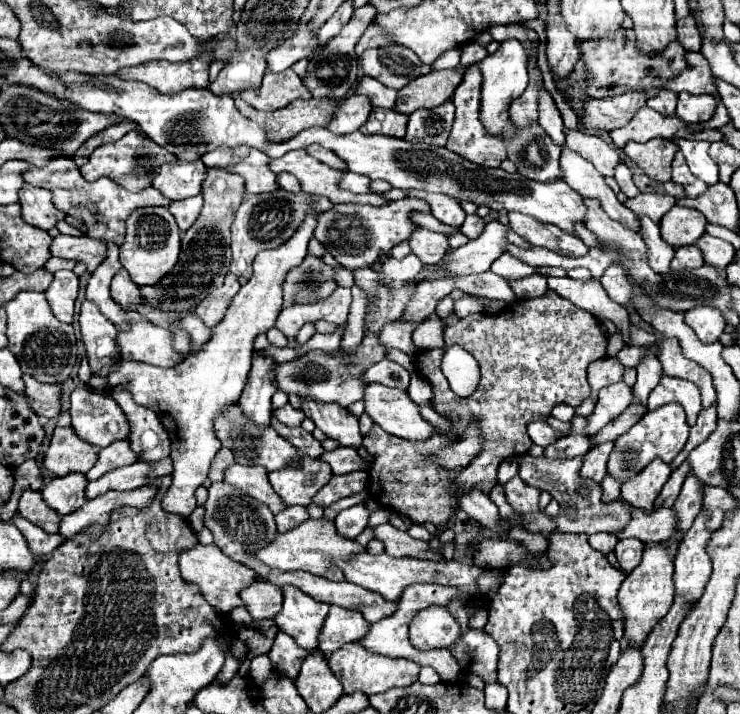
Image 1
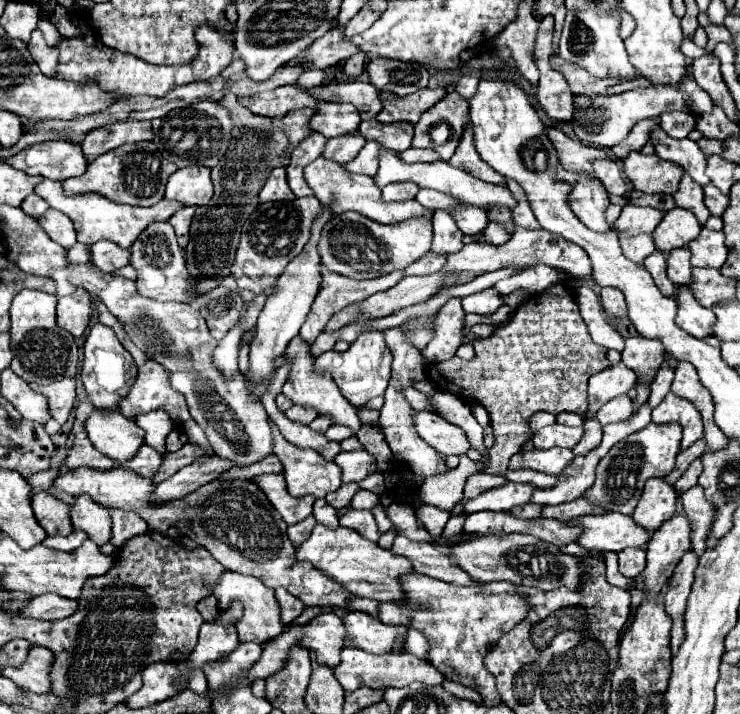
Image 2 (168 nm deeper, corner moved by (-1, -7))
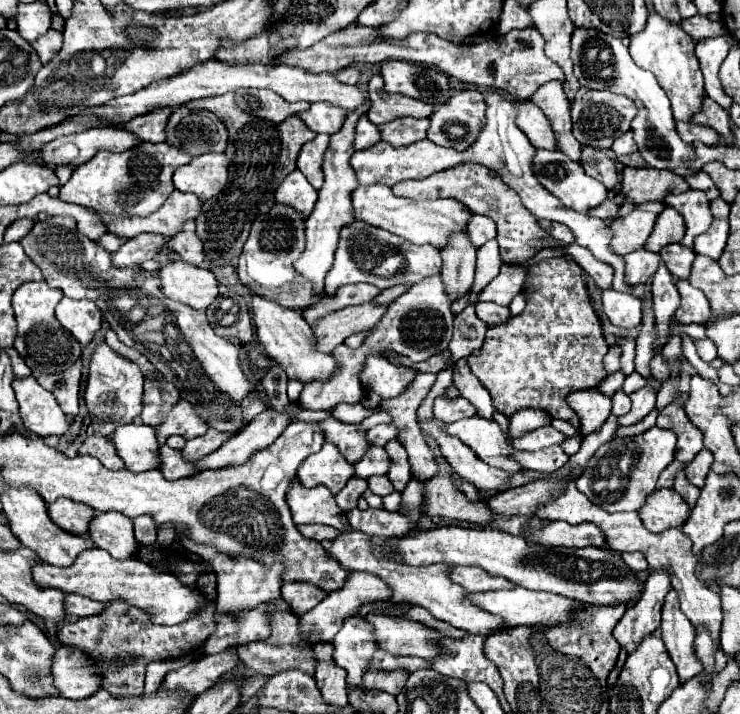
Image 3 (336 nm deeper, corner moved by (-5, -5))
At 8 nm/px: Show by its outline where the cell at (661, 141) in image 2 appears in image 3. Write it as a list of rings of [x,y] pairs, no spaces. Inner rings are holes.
[[[574,29],[572,35],[572,61],[574,61],[574,75],[578,81],[588,87],[588,89],[608,89],[618,95],[626,95],[628,99],[634,101],[638,107],[636,117],[632,119],[632,133],[634,141],[638,145],[638,151],[642,153],[644,161],[654,167],[654,169],[670,169],[676,173],[684,171],[686,175],[694,175],[694,171],[682,167],[684,161],[692,159],[692,147],[686,145],[680,135],[676,133],[670,101],[664,95],[662,87],[658,85],[656,77],[650,71],[640,69],[624,43],[612,35],[604,35],[600,31],[584,31],[584,29]]]

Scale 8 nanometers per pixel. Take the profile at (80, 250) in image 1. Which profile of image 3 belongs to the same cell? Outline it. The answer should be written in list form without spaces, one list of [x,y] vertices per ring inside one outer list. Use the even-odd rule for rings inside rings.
[[[138,235],[128,239],[120,251],[112,253],[112,263],[118,267],[142,265],[146,259],[152,259],[158,251],[162,251],[166,241],[168,239],[162,235]]]

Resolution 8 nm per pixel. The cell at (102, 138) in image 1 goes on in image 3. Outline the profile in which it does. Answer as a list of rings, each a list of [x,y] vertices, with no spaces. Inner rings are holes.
[[[168,109],[152,111],[152,115],[142,115],[142,117],[132,119],[132,123],[126,123],[124,129],[136,133],[144,141],[162,143],[162,141],[166,141],[166,123],[172,113],[174,113],[174,109],[172,111],[168,111]]]

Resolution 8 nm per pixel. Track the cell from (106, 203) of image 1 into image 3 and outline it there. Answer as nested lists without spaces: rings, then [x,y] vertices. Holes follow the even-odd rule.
[[[174,191],[166,199],[166,203],[150,217],[132,217],[132,219],[110,217],[110,215],[100,215],[100,217],[108,225],[108,231],[120,237],[130,239],[140,233],[160,233],[164,237],[174,237],[184,229],[184,223],[188,219],[196,219],[200,209],[202,203],[196,195]]]

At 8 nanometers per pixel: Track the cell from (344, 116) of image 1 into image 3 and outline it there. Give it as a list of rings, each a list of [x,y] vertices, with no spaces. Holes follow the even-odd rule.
[[[312,103],[310,109],[302,111],[298,117],[306,123],[310,131],[334,135],[336,131],[340,131],[346,119],[346,111],[340,107],[332,107],[328,103]]]

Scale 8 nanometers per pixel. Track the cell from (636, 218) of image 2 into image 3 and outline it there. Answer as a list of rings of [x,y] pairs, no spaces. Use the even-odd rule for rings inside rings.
[[[634,209],[626,217],[614,219],[610,225],[610,231],[612,231],[610,249],[616,255],[626,255],[626,253],[642,247],[654,229],[656,217],[658,215],[654,215],[654,213]]]

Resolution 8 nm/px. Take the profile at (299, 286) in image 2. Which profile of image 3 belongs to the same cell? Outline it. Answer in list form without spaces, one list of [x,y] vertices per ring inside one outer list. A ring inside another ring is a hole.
[[[366,101],[356,111],[348,111],[342,129],[330,137],[330,145],[328,145],[328,149],[324,153],[324,161],[322,161],[324,185],[318,191],[318,201],[314,205],[314,211],[306,219],[306,251],[294,263],[296,271],[300,275],[308,277],[316,285],[316,291],[324,289],[324,277],[326,277],[326,273],[332,267],[334,251],[338,247],[340,229],[356,221],[354,207],[352,207],[352,191],[358,187],[358,179],[356,179],[356,173],[354,173],[354,169],[350,165],[350,157],[356,151],[354,149],[354,127],[356,127],[358,119],[368,113],[368,109],[370,109],[370,103]]]

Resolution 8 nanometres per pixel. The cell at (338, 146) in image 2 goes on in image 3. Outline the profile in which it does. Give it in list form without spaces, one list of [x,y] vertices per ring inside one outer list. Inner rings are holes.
[[[362,117],[356,125],[356,139],[354,139],[354,147],[356,149],[368,149],[372,145],[376,145],[380,141],[380,129],[378,125],[370,123],[366,117]]]

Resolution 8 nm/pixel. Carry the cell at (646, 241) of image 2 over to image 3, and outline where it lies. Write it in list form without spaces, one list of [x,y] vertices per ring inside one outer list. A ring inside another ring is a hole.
[[[640,247],[640,249],[624,255],[624,261],[626,261],[624,283],[630,287],[636,287],[640,283],[646,283],[646,279],[656,273],[656,269],[660,265],[660,255],[650,253],[644,247]]]

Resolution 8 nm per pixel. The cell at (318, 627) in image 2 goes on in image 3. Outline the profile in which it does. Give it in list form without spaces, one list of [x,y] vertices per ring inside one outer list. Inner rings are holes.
[[[364,617],[346,619],[342,629],[332,641],[334,661],[346,669],[348,683],[360,685],[362,675],[368,671],[374,651],[378,649],[374,627]]]

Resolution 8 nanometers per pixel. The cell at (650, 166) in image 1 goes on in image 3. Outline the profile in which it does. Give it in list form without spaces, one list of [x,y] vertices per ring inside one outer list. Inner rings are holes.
[[[624,167],[622,171],[620,193],[634,205],[648,201],[664,201],[666,195],[684,193],[688,189],[690,187],[684,181],[684,177],[672,171],[636,169],[636,167]]]

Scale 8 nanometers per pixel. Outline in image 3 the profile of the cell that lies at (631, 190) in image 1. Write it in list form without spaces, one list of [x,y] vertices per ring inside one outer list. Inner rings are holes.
[[[582,147],[580,165],[584,167],[584,171],[586,171],[590,177],[598,179],[606,189],[612,189],[612,187],[618,183],[616,165],[614,165],[614,161],[606,155],[606,151],[602,151],[602,149]]]

